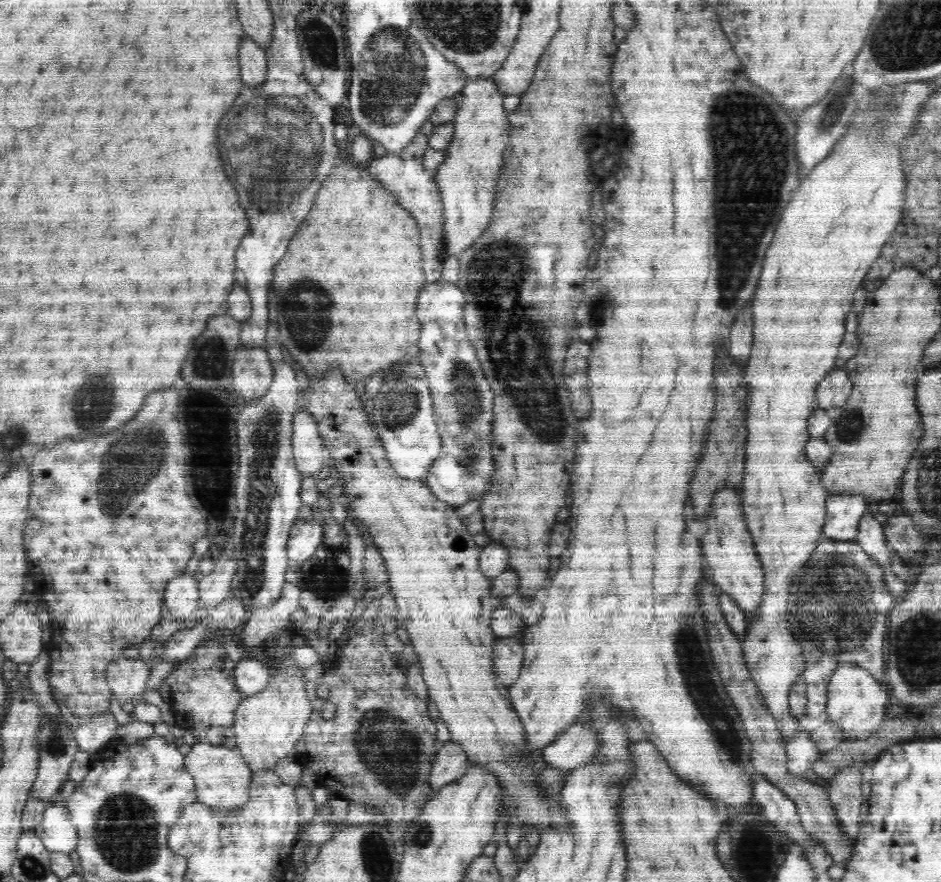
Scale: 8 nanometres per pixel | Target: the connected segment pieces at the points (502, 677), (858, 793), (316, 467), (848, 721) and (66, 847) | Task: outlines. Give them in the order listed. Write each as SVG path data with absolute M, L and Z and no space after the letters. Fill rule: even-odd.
M498 638L494 643L493 671L505 687L518 680L523 661L524 647L518 638Z
M846 767L831 778L829 799L844 836L850 841L860 832L860 810L865 797L862 795L862 767Z
M299 409L295 414L293 429L293 457L296 461L296 469L300 475L306 476L320 471L324 464L326 449L322 439L317 434L316 426L312 417L302 413Z
M840 664L827 684L827 700L824 703L823 719L837 724L843 732L843 740L868 738L885 718L887 704L891 701L890 691L867 669L854 664Z
M48 803L38 828L48 852L70 853L75 850L78 842L77 828L73 826L65 806Z

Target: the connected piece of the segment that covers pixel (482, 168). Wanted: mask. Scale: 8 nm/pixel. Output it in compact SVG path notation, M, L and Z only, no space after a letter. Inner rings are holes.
M492 77L467 79L462 105L454 113L452 140L445 150L444 161L434 174L440 194L446 256L456 256L470 248L491 222L503 152L509 141L509 120L502 103L504 97Z

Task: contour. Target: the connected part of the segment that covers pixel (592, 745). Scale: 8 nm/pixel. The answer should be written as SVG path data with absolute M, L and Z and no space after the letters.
M573 724L556 740L542 748L543 758L548 767L569 771L584 765L595 753L597 740L591 726Z

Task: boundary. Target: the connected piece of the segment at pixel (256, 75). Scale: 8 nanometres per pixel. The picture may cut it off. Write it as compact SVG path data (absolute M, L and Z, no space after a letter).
M245 34L242 40L242 50L240 50L240 68L242 68L242 82L246 85L259 85L265 80L265 70L267 68L267 60L265 51L260 50L259 46L250 40Z

